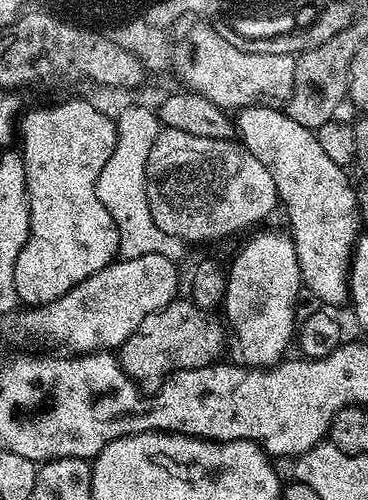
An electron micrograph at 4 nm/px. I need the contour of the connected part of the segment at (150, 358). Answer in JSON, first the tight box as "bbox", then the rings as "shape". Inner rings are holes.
{"bbox":[118,300,227,384],"shape":[[[190,300],[170,302],[165,308],[147,316],[137,332],[133,332],[133,336],[129,336],[129,340],[118,347],[119,363],[124,372],[139,384],[144,384],[150,378],[166,379],[178,370],[196,370],[218,363],[222,359],[219,357],[223,354],[227,338],[215,316]]]}

